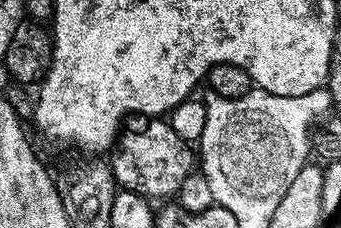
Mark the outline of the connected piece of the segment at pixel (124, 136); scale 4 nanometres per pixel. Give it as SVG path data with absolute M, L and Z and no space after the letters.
M152 118L144 124L138 125L137 128L125 127L117 135L116 143L110 149L113 178L125 192L137 192L145 198L175 197L180 191L182 182L194 170L193 145L187 140L178 138L178 134L174 134L167 119Z

